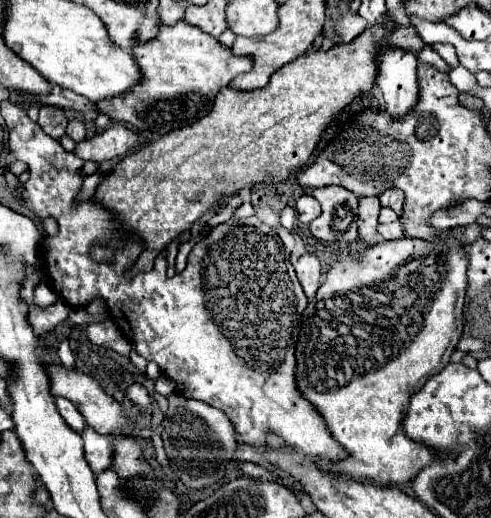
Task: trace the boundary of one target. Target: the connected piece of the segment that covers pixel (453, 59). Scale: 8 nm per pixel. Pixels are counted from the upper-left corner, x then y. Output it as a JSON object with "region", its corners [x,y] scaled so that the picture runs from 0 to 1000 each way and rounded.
{"region":[[[890,81],[890,85],[882,85],[882,97],[914,124],[916,129],[929,129],[935,125],[931,120],[931,108],[927,108],[927,97],[923,97],[923,89],[914,89],[914,85],[898,85],[898,81]]]}

